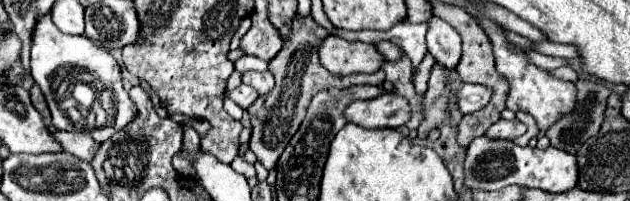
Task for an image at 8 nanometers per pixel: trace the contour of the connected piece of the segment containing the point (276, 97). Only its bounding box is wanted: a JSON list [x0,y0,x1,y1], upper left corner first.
[248,17,385,171]

